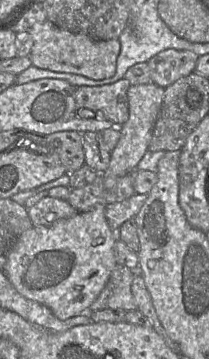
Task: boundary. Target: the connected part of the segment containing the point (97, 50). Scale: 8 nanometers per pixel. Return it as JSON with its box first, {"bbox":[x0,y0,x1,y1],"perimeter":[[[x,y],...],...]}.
{"bbox":[29,20,121,80],"perimeter":[[[49,20],[34,24],[29,33],[33,38],[29,57],[32,65],[38,68],[78,74],[93,80],[111,78],[116,72],[117,58],[121,48],[119,39],[93,39],[85,34],[61,29]]]}

